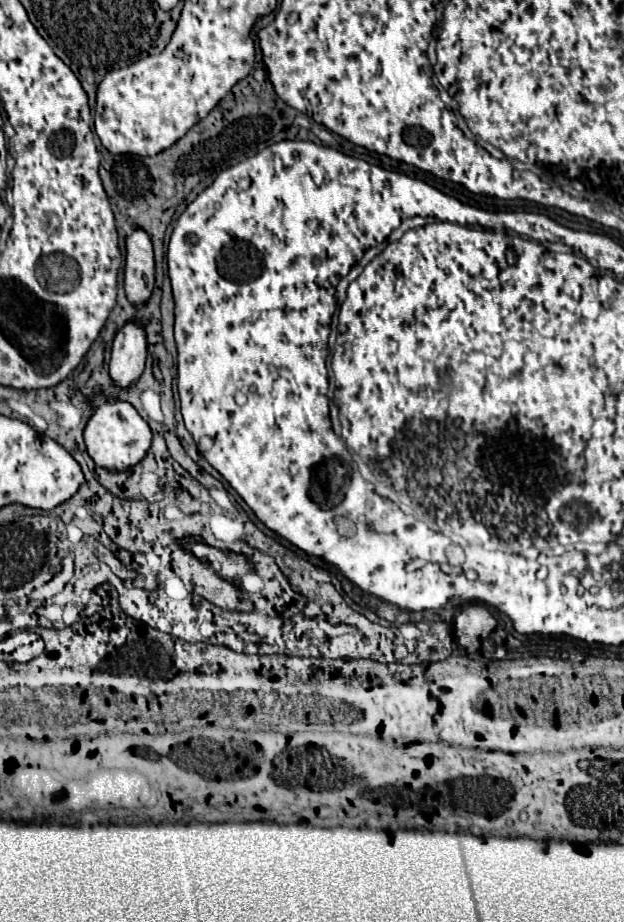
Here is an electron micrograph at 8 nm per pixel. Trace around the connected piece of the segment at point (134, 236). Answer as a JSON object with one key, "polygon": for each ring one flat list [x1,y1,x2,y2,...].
{"polygon":[[139,226,125,238,125,294,131,304,147,302,155,284,155,262,153,262,153,246,147,232]]}

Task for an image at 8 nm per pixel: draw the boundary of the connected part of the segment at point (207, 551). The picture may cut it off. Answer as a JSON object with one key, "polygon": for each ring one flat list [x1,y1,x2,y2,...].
{"polygon":[[185,534,181,538,175,538,175,542,181,550,193,554,201,564,211,566,219,578,237,586,241,592,243,592,243,580,247,576,257,574,255,562,251,562,243,552,215,548,195,534]]}

